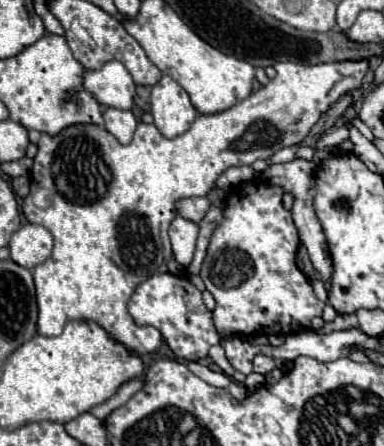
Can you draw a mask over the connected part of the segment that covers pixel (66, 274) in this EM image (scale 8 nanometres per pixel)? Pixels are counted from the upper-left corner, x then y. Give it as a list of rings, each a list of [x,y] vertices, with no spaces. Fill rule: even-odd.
[[[341,61],[341,63],[321,63],[321,65],[301,65],[301,63],[277,63],[275,65],[277,69],[277,77],[271,79],[267,85],[263,85],[259,91],[253,91],[247,99],[243,99],[241,103],[233,105],[231,109],[223,111],[223,113],[215,113],[215,115],[197,115],[197,119],[191,123],[191,127],[179,135],[179,137],[173,137],[173,139],[167,139],[163,137],[155,125],[145,125],[145,123],[139,123],[137,125],[137,131],[135,131],[135,137],[129,145],[121,145],[115,137],[107,135],[107,133],[99,133],[99,127],[95,125],[73,125],[73,127],[67,127],[65,131],[61,131],[59,135],[41,135],[37,147],[37,155],[35,155],[35,163],[33,163],[33,173],[31,173],[31,195],[23,199],[23,215],[27,217],[27,221],[33,221],[35,225],[43,225],[45,229],[51,231],[53,239],[55,239],[55,247],[53,247],[53,253],[51,257],[37,265],[35,271],[33,271],[33,277],[35,277],[35,287],[37,287],[37,307],[39,307],[39,319],[37,319],[37,333],[39,335],[45,335],[45,337],[53,337],[53,335],[61,335],[63,327],[67,321],[73,321],[73,319],[89,319],[89,321],[95,321],[97,325],[101,325],[111,339],[115,339],[117,343],[125,345],[125,349],[129,353],[137,353],[137,355],[145,355],[145,353],[153,353],[161,343],[161,333],[157,329],[153,329],[152,326],[139,326],[133,323],[133,317],[129,315],[127,311],[127,301],[129,297],[133,295],[135,287],[139,283],[143,283],[149,275],[153,275],[155,271],[159,273],[163,269],[163,241],[161,241],[161,229],[169,227],[169,223],[175,219],[177,215],[177,209],[175,209],[175,203],[179,199],[187,199],[187,197],[195,197],[195,195],[207,195],[207,191],[213,187],[215,179],[227,171],[229,167],[237,167],[237,165],[251,165],[253,161],[257,159],[269,159],[275,151],[279,151],[281,147],[291,147],[291,145],[299,145],[305,135],[311,131],[311,127],[317,123],[317,119],[321,117],[321,113],[325,113],[341,95],[345,95],[347,91],[353,91],[361,85],[361,79],[365,77],[367,73],[367,61]],[[37,189],[47,189],[51,191],[51,205],[41,209],[33,203],[33,193]]]

